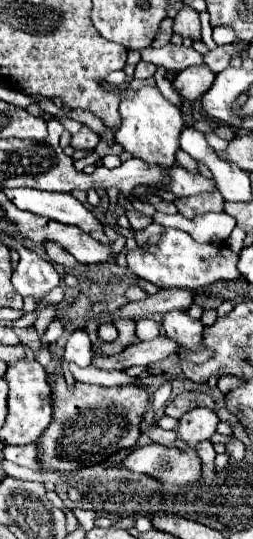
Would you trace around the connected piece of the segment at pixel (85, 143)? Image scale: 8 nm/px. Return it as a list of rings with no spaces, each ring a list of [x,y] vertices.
[[[82,125],[82,129],[72,135],[70,145],[74,149],[94,149],[98,145],[98,141],[100,141],[100,135],[94,133],[88,125]]]

